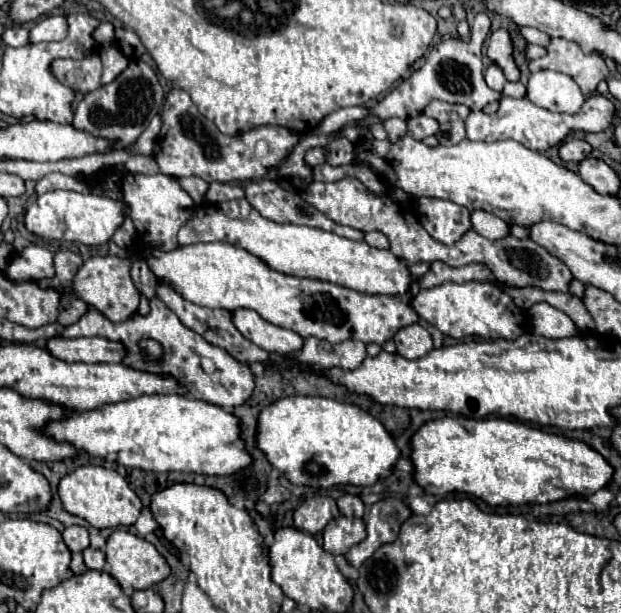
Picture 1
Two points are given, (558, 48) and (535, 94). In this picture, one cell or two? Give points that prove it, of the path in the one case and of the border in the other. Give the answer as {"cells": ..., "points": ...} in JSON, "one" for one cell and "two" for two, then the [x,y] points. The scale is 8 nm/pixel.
{"cells":"two","points":[[531,73],[541,70],[552,70],[567,74],[567,76],[573,78],[586,97]]}

